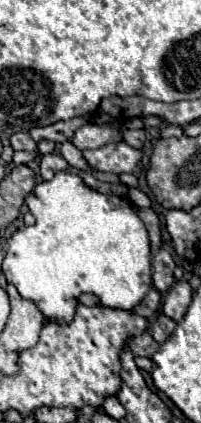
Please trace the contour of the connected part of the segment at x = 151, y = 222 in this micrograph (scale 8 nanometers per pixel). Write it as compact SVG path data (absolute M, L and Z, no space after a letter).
M138 209L140 219L144 221L150 238L150 243L154 249L158 249L162 245L162 233L160 233L160 219L152 209Z

